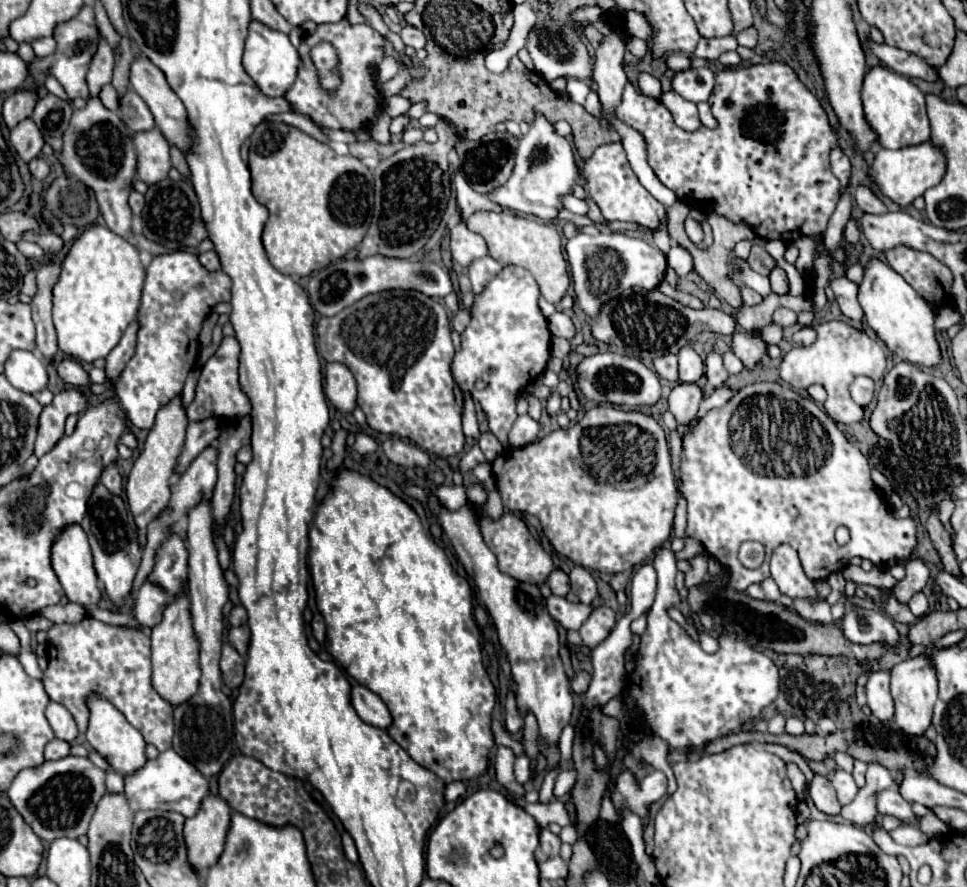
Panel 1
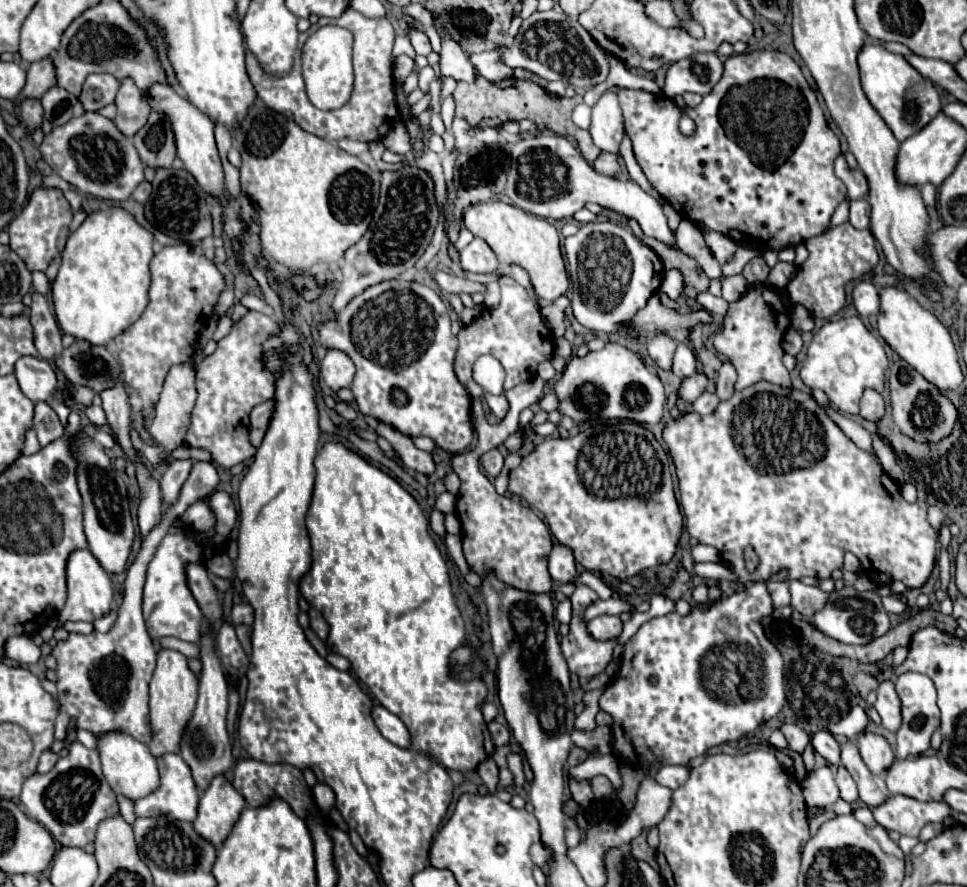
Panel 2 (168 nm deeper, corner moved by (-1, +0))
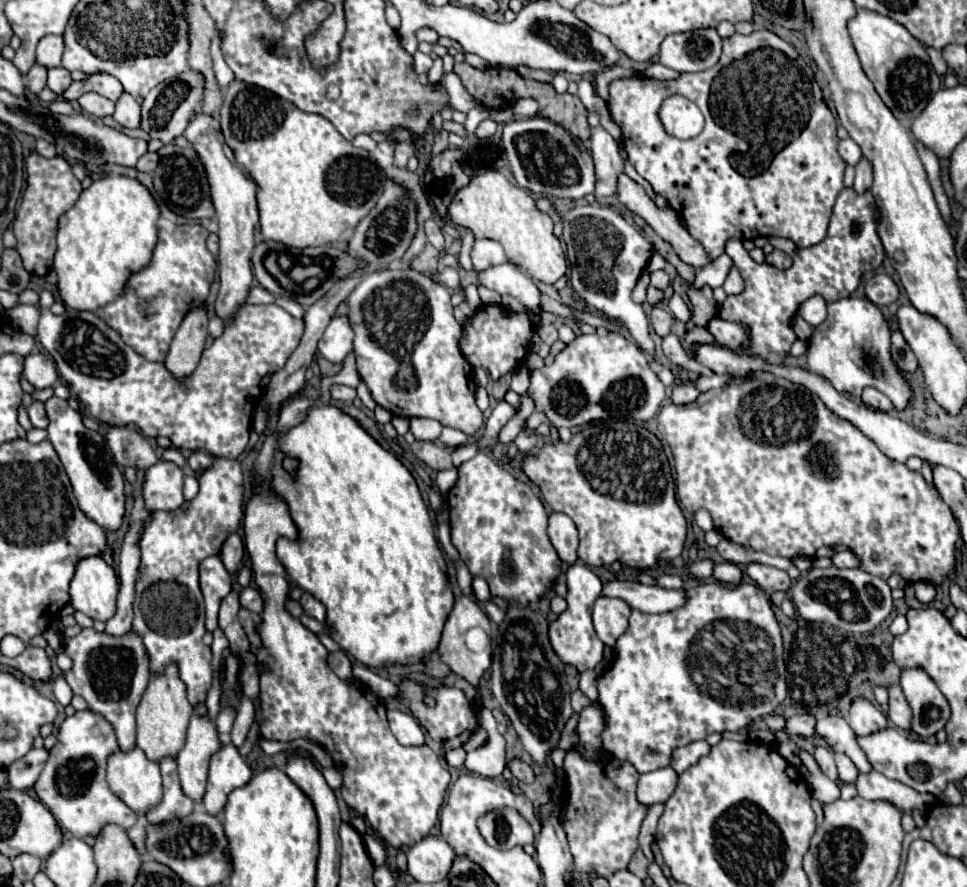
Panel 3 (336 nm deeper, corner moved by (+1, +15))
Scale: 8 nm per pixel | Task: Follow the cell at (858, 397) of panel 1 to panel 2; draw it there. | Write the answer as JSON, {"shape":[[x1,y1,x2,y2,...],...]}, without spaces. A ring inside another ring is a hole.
{"shape":[[867,390,861,398,861,412,859,412,865,420,877,422,885,416,885,402,881,398,881,394,877,394,875,390]]}

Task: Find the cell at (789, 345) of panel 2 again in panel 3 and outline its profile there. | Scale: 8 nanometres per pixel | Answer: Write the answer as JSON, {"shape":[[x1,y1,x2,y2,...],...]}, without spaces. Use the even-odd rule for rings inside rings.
{"shape":[[795,315,793,319,793,331,801,341,807,341,807,337,811,335,811,325,807,321,803,321,799,315]]}

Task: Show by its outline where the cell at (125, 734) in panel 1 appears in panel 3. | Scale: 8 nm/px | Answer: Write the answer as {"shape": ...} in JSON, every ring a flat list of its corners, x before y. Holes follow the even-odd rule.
{"shape":[[133,747,129,753,113,751,107,759,107,781,111,791,135,813,145,813,149,807,161,801,161,771,157,761,149,761,141,749]]}

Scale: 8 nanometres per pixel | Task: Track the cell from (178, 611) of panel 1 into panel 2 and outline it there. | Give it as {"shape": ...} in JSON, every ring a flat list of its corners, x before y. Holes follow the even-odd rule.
{"shape":[[167,648,159,650,157,668,149,684,149,728,153,734,153,740,147,746,155,758,167,752,179,754,179,742,187,722,191,720,195,702,197,702,197,678,189,670,187,658,175,650,167,650]]}

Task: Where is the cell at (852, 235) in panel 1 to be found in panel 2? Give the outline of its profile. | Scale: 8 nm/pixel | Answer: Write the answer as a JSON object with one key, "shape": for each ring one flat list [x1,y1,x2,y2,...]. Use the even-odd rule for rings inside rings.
{"shape":[[853,200,851,202,851,214,849,214,849,222,855,228,869,228,869,216,871,216,871,206,867,200]]}

